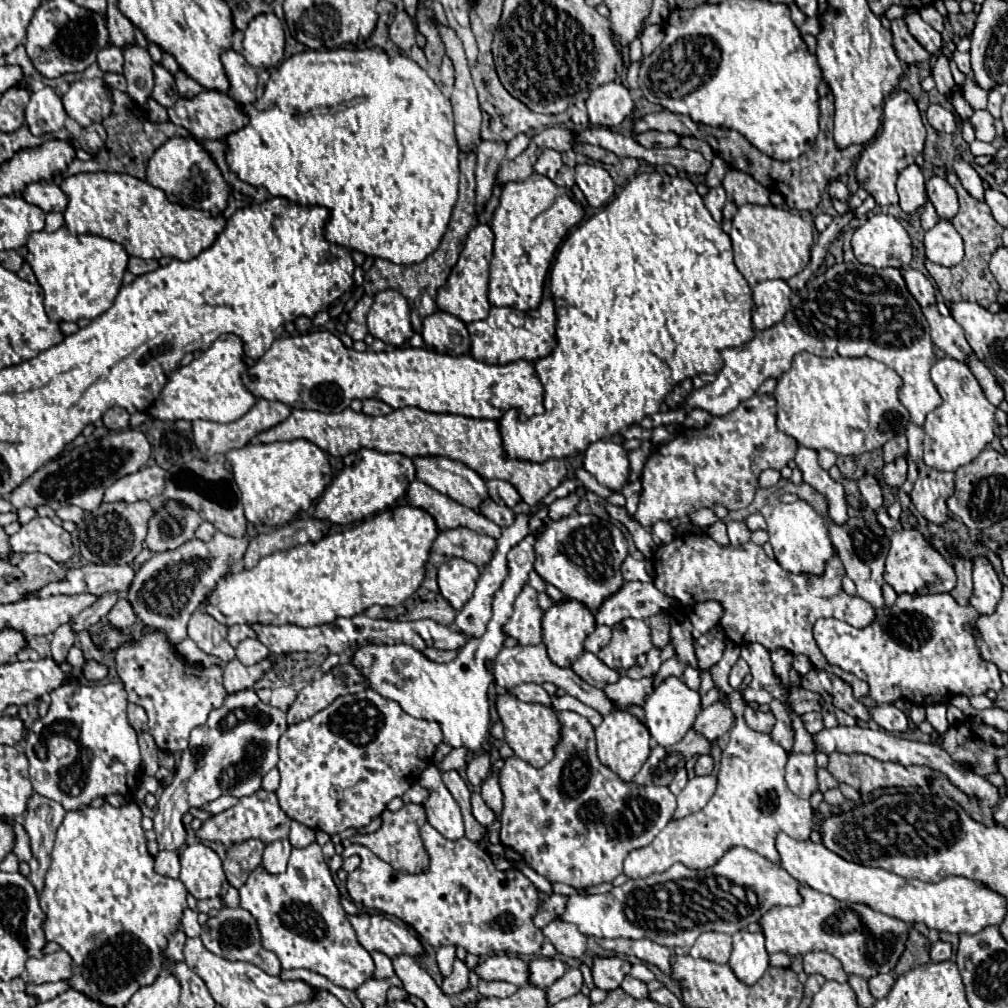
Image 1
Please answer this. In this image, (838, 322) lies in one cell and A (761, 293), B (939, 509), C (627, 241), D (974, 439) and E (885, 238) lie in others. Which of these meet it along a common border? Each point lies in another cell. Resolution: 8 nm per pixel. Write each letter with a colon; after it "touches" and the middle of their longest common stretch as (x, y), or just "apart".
A: touches (776, 323)
B: apart
C: touches (732, 347)
D: touches (940, 398)
E: touches (878, 268)

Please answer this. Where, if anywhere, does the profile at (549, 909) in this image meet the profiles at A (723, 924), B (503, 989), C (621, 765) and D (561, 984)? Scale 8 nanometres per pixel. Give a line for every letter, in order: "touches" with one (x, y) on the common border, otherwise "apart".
A: touches (564, 907)
B: apart
C: apart
D: apart

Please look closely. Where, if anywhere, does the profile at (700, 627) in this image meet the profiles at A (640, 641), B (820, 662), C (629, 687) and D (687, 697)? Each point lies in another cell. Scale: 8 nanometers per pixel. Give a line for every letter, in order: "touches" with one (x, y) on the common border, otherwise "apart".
A: apart
B: touches (712, 600)
C: apart
D: apart

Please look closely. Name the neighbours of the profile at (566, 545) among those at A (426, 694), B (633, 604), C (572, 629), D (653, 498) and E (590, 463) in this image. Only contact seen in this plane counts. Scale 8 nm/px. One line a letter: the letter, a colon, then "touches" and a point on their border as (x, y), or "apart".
A: touches (534, 561)
B: touches (608, 598)
C: touches (581, 603)
D: apart
E: apart

